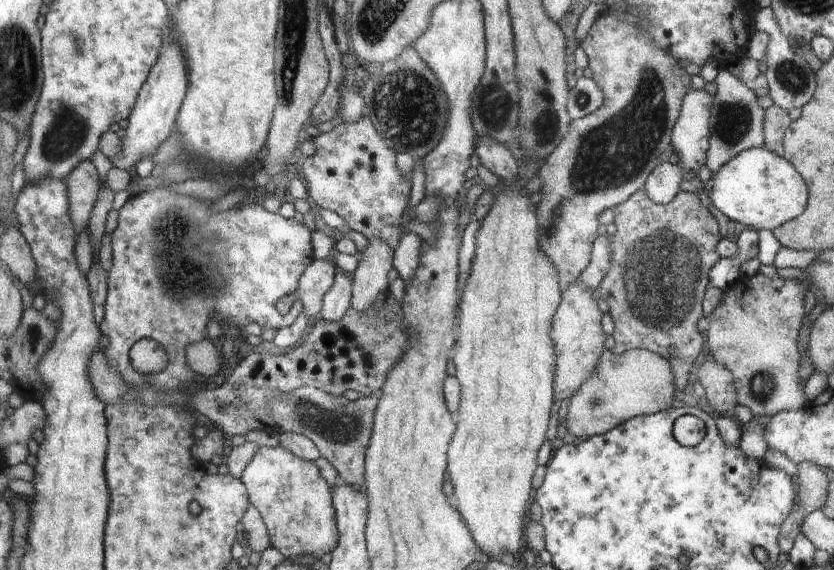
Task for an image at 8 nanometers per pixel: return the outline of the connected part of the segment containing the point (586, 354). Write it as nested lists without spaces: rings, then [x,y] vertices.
[[[577,281],[570,289],[564,290],[563,305],[555,314],[555,322],[551,332],[555,340],[556,370],[554,388],[556,390],[556,404],[561,404],[574,396],[574,392],[589,380],[599,363],[600,354],[604,351],[606,334],[600,326],[600,310],[592,298],[592,290]]]

